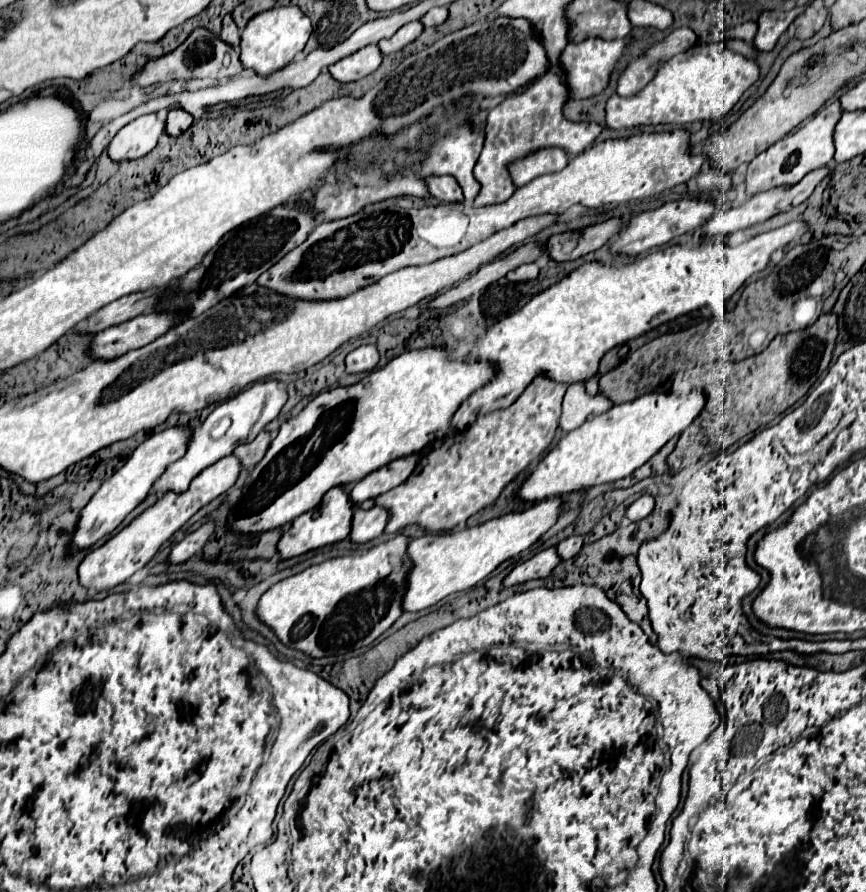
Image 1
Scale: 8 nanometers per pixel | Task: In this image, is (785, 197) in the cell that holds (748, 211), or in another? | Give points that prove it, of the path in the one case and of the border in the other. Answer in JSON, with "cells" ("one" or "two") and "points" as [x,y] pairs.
{"cells":"one","points":[[774,199]]}

